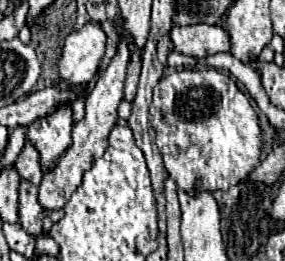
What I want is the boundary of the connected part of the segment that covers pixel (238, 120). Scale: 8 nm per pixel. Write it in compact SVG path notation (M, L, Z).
M179 70L159 80L153 90L153 102L149 106L151 124L157 132L157 146L163 156L165 170L177 182L179 190L191 192L195 180L201 180L201 188L215 192L227 190L229 186L239 184L249 176L253 168L259 166L261 156L261 126L257 112L253 110L249 98L237 88L235 80L229 74L207 70Z

